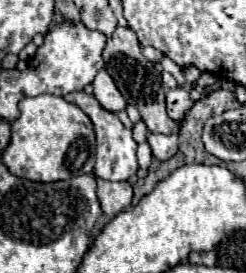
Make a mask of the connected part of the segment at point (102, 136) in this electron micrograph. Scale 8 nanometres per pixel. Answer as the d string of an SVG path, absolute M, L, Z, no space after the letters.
M74 92L74 94L68 94L64 96L68 102L76 104L78 108L82 108L92 124L94 124L94 130L96 130L96 166L94 166L94 174L102 180L128 180L132 174L136 174L138 170L138 162L136 162L136 142L132 138L132 130L124 128L124 124L108 110L104 110L94 96L88 96L84 92Z

